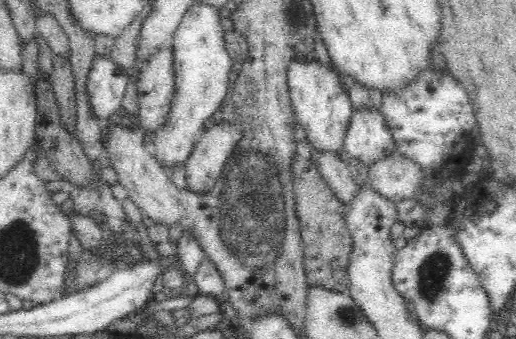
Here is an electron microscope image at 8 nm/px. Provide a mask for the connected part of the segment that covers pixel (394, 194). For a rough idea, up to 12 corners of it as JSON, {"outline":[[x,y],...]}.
{"outline":[[404,155],[368,166],[375,192],[396,203],[413,198],[423,171]]}

